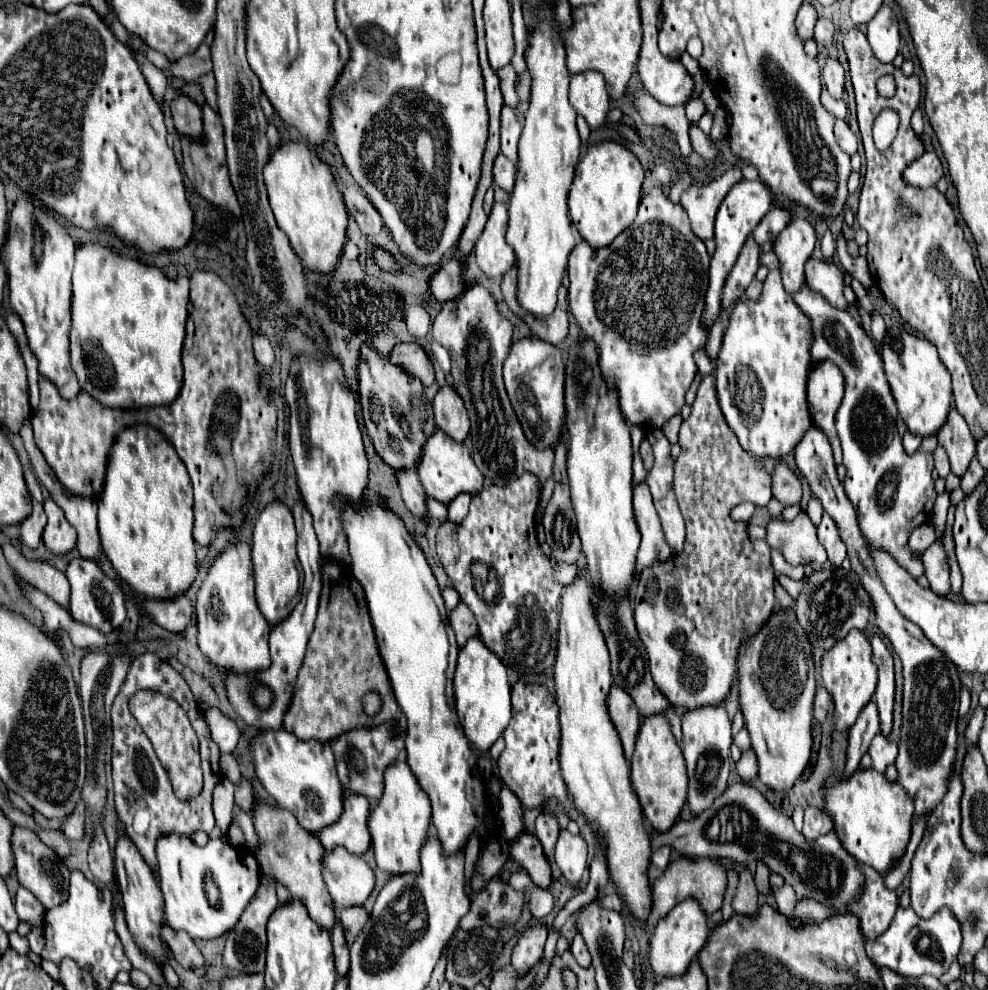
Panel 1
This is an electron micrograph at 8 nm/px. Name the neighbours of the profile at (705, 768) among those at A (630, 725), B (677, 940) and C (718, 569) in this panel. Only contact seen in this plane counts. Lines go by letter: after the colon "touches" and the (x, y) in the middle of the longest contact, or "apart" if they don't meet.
A: apart
B: apart
C: touches (702, 707)

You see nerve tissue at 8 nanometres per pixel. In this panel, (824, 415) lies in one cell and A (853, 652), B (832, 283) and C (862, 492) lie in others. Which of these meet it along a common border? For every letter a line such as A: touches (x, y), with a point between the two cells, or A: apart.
A: apart
B: apart
C: touches (839, 403)

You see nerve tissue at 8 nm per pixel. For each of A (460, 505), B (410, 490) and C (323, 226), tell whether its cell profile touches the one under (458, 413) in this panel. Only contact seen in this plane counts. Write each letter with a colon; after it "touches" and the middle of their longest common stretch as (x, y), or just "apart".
A: apart
B: apart
C: apart

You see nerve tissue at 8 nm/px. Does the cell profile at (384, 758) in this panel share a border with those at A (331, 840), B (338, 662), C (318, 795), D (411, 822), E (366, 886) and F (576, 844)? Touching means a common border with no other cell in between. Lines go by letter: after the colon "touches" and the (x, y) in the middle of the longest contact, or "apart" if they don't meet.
A: touches (362, 795)
B: touches (363, 727)
C: touches (336, 768)
D: touches (383, 782)
E: apart
F: apart

